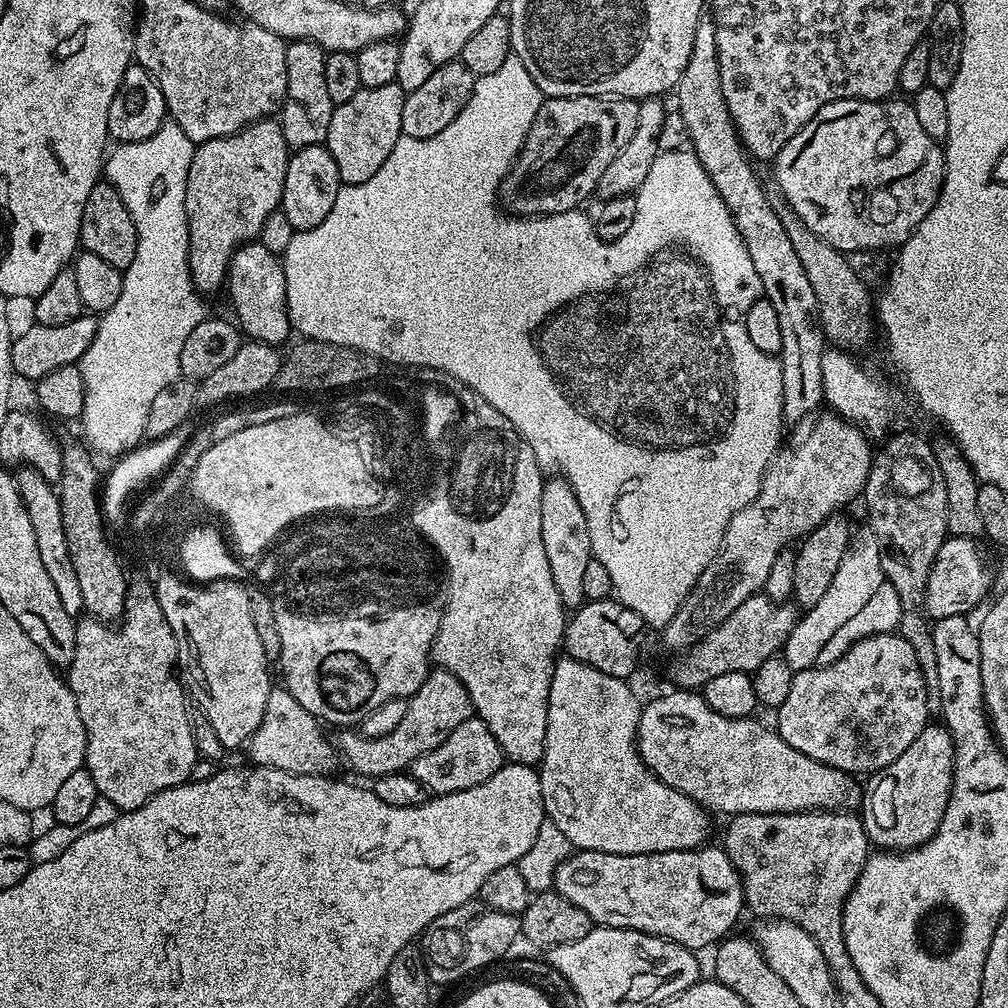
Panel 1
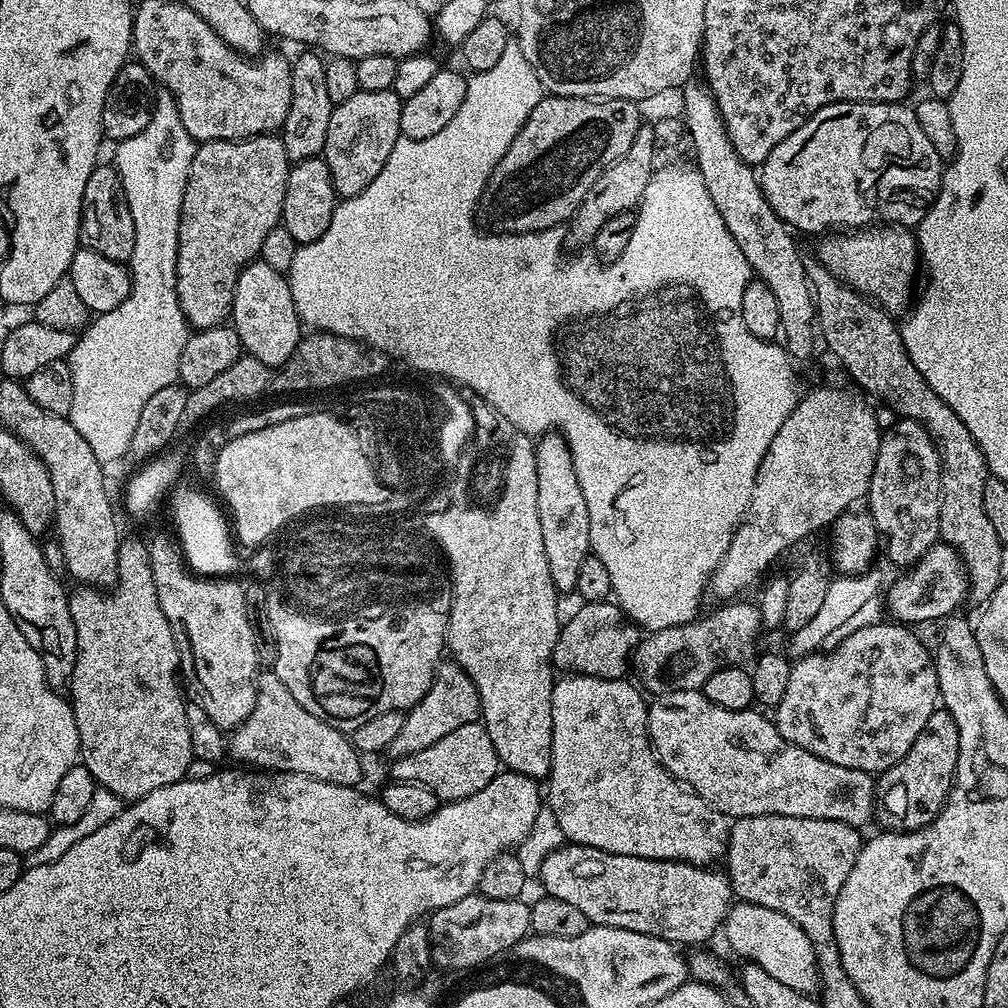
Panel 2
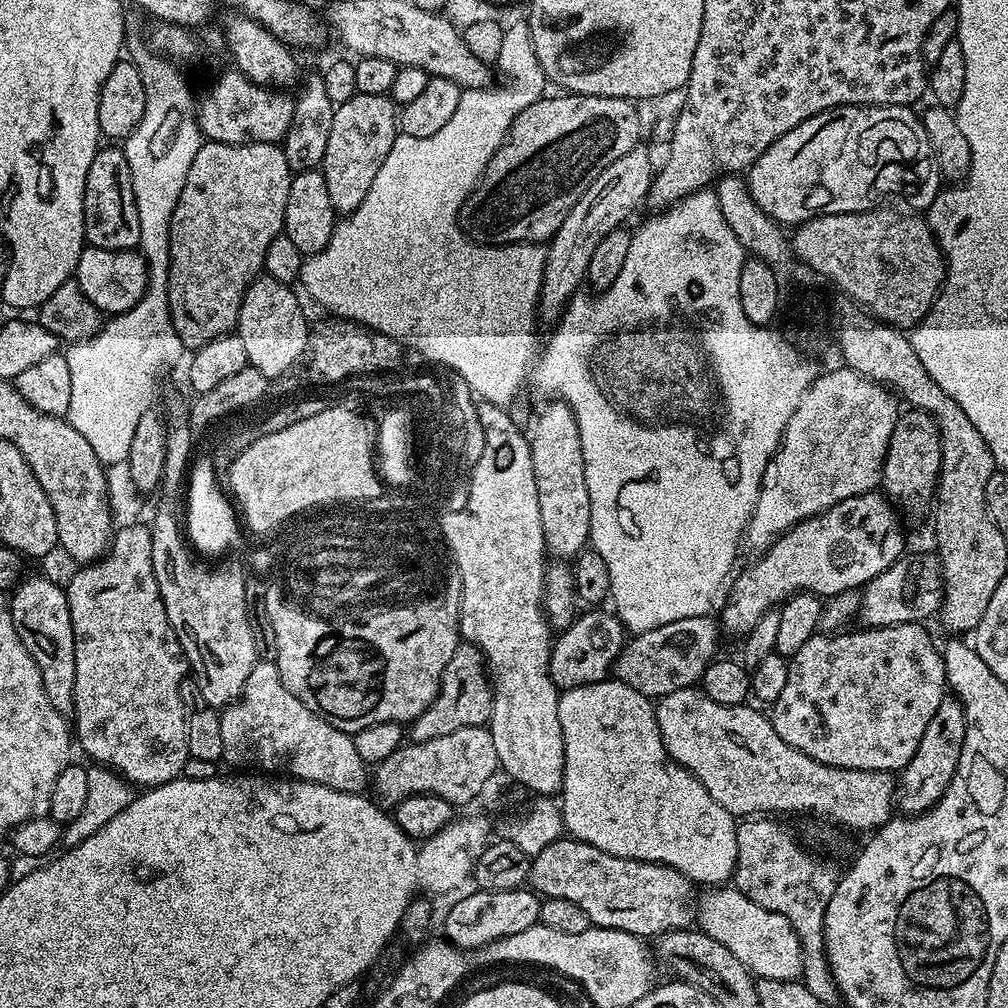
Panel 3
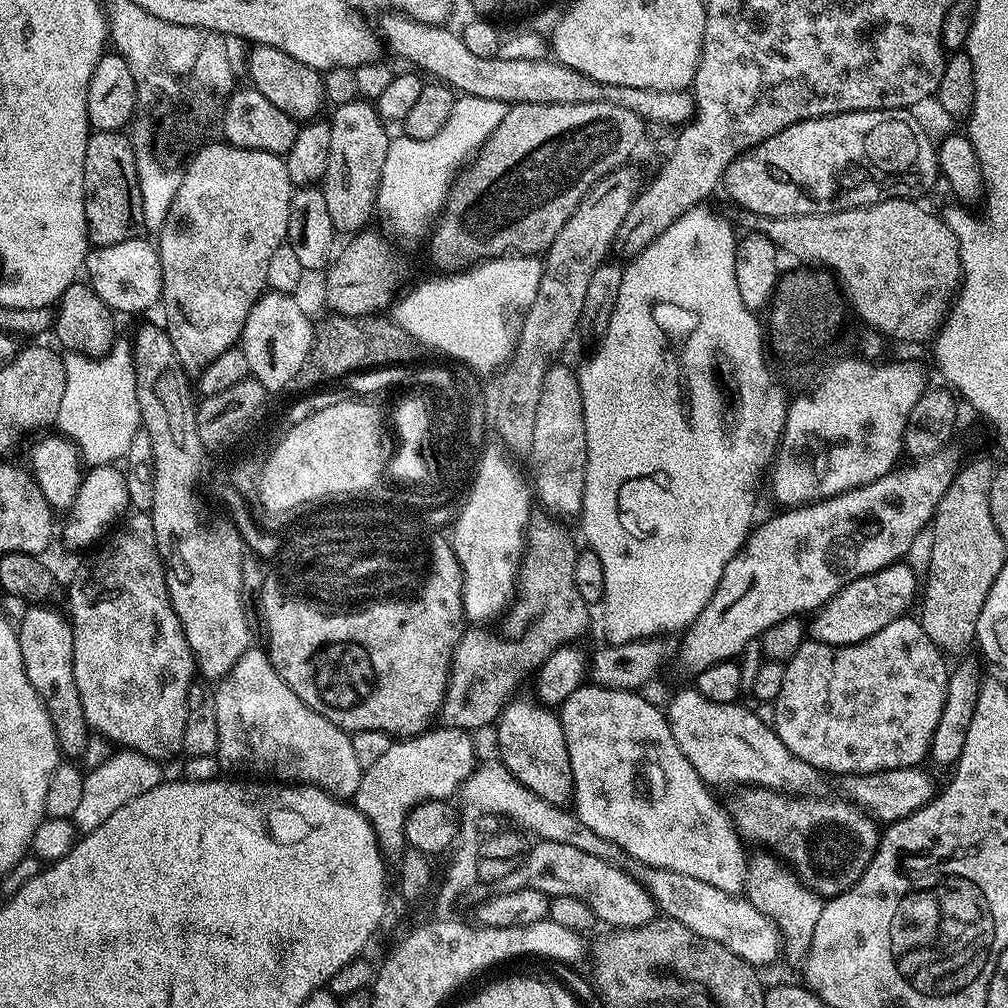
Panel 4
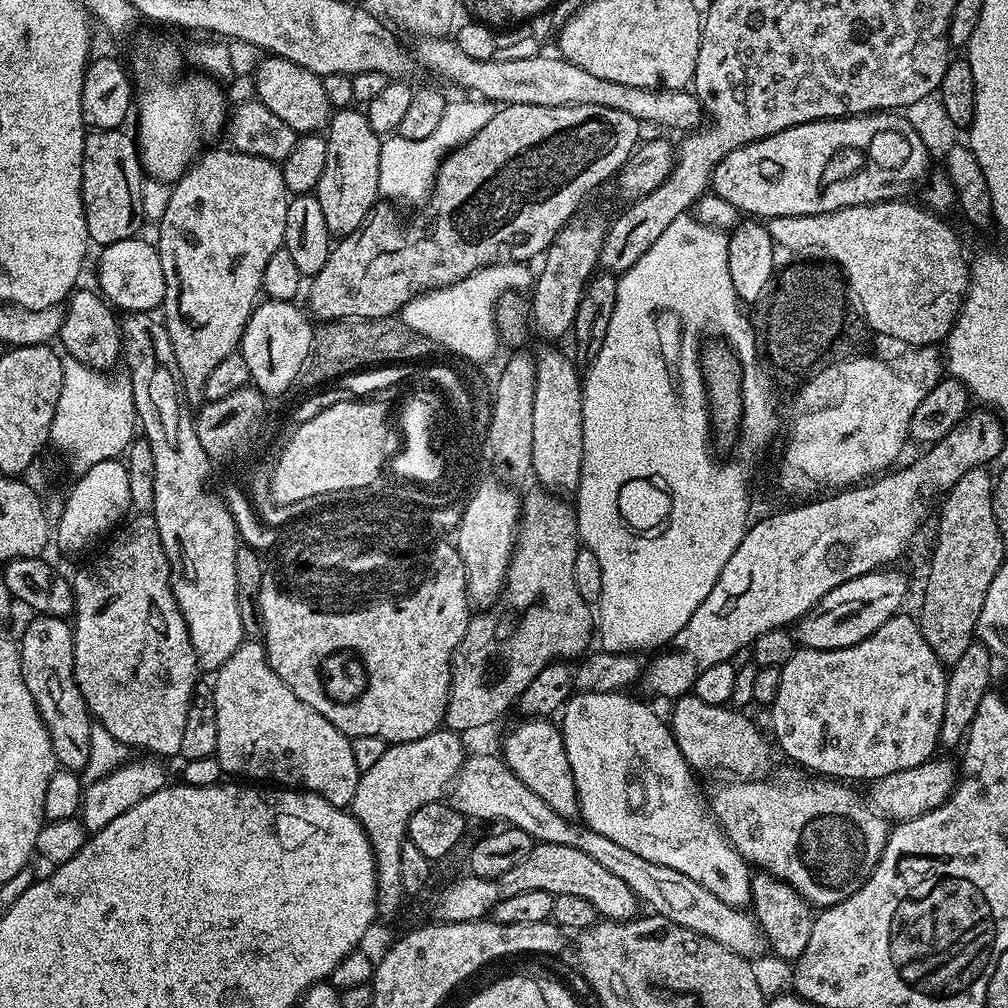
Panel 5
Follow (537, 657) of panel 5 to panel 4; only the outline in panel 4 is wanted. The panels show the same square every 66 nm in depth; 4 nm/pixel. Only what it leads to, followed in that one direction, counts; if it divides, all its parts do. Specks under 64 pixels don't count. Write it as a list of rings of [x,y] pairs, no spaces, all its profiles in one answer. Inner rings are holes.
[[[533,519],[526,533],[526,549],[518,581],[518,604],[520,600],[520,612],[524,615],[525,624],[513,636],[495,636],[492,632],[483,632],[480,626],[469,627],[460,636],[448,671],[448,688],[438,713],[439,723],[443,727],[477,730],[487,724],[488,727],[495,725],[504,711],[504,705],[513,697],[515,692],[512,691],[524,672],[535,673],[544,660],[554,654],[554,650],[579,641],[579,636],[588,628],[590,605],[584,601],[582,594],[578,594],[578,586],[574,586],[574,562],[578,545],[562,527],[554,524],[556,522],[553,519],[544,519],[548,520]]]

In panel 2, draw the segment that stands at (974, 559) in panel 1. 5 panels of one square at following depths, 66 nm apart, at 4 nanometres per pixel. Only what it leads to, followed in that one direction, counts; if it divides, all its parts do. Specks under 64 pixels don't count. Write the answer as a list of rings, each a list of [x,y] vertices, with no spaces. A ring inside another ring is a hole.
[[[937,542],[934,547],[921,558],[916,564],[912,566],[907,572],[901,573],[900,578],[896,579],[892,586],[887,587],[884,604],[887,613],[897,623],[902,623],[906,626],[917,626],[920,622],[930,622],[932,620],[941,621],[953,615],[959,608],[957,608],[963,600],[967,599],[969,593],[969,582],[967,572],[964,569],[964,564],[949,544]]]

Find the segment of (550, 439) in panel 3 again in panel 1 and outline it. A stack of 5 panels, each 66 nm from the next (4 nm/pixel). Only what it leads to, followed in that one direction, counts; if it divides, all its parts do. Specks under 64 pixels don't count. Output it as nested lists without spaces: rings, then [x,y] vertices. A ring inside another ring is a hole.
[[[548,478],[544,482],[542,547],[546,549],[546,558],[550,561],[550,575],[554,577],[554,586],[558,586],[558,594],[562,598],[565,609],[579,608],[585,603],[582,585],[586,562],[590,562],[594,557],[590,546],[590,530],[586,526],[586,514],[582,514],[582,506],[574,490],[563,478]]]

